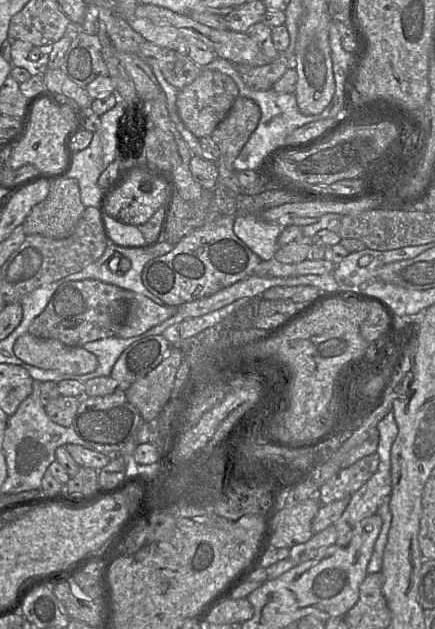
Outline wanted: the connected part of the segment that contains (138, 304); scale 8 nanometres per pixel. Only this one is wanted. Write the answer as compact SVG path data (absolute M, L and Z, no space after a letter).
M127 291L128 315L116 334L131 338L144 334L176 313L177 306L157 305L146 296Z

